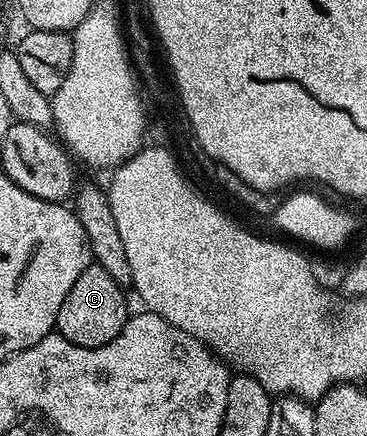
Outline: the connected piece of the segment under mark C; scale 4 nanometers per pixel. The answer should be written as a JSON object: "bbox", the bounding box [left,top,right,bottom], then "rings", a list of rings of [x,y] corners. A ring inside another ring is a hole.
{"bbox":[55,261,130,347],"rings":[[[93,261],[89,267],[82,269],[82,273],[78,273],[78,281],[74,281],[70,293],[66,293],[66,301],[62,301],[62,309],[58,309],[55,334],[66,337],[66,341],[79,347],[101,347],[114,341],[114,337],[122,333],[130,314],[124,291],[122,284],[114,281],[106,269]]]}

